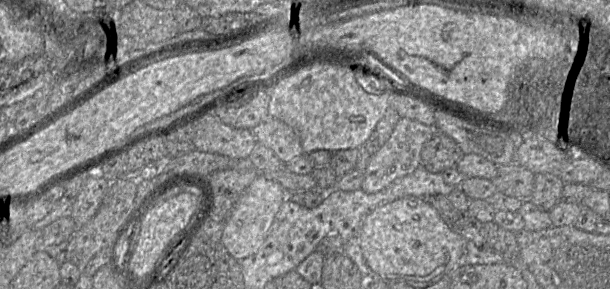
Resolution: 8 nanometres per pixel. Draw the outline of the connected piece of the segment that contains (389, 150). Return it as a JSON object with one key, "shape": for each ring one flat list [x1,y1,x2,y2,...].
{"shape":[[401,118,385,144,372,153,364,171,361,189,366,193,376,193,388,187,396,179,414,172,421,164,424,144,432,139,435,133,436,129,433,126,413,119]]}

